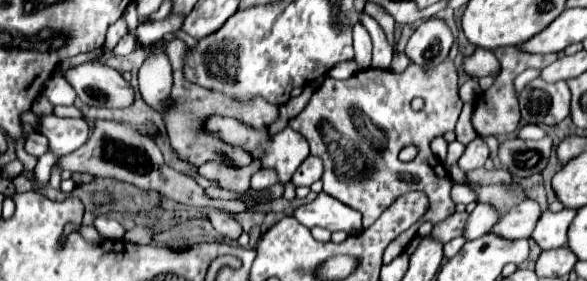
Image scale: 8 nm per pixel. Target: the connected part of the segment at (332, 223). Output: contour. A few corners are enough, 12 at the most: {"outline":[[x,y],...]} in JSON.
{"outline":[[324,191],[294,211],[306,227],[362,231],[362,215]]}

